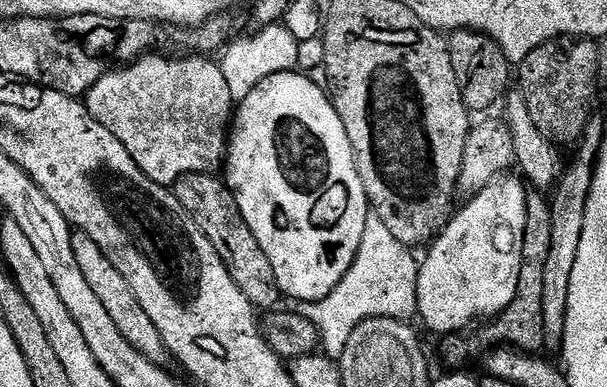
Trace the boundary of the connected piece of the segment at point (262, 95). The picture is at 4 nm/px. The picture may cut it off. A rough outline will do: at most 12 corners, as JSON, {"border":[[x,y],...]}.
{"border":[[299,70],[234,111],[226,182],[281,292],[362,245],[346,125]]}

